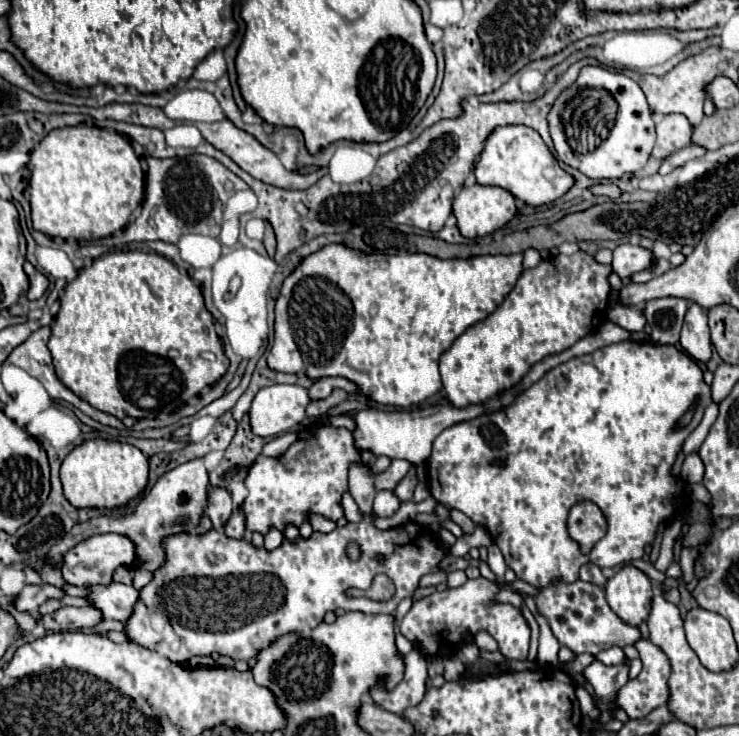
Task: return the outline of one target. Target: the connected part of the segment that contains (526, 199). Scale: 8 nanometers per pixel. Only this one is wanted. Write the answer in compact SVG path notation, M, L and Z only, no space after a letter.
M523 125L497 127L489 135L473 173L479 185L503 187L515 199L531 207L551 205L553 201L563 197L573 185L573 177L559 167L557 159L553 157L549 147L543 143L541 135L537 131L531 131L531 127L523 127Z

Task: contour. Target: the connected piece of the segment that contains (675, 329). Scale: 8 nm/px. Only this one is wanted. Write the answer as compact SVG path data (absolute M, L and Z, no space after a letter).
M677 297L651 299L651 303L645 303L645 317L651 329L649 341L657 345L677 345L687 309L689 301Z

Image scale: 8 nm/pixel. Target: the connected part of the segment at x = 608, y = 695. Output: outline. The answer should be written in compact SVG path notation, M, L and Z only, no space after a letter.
M629 659L619 665L603 665L599 661L593 661L583 669L583 677L593 685L595 693L601 697L601 709L607 709L607 703L615 699L615 691L627 683L629 675Z

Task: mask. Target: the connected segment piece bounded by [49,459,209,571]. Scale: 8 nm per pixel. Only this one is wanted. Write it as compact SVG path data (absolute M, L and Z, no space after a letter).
M193 459L193 461L181 463L179 467L167 471L155 483L155 487L139 501L139 505L135 507L135 511L131 515L123 515L123 517L117 517L117 519L97 517L97 519L89 519L87 523L77 523L71 529L71 533L67 533L49 551L49 555L59 557L59 555L67 553L69 549L73 549L77 543L81 543L81 541L85 541L93 535L119 533L119 535L127 535L135 543L137 557L139 557L137 565L145 567L149 571L157 571L165 563L165 547L163 547L165 537L191 533L195 527L199 527L201 517L205 515L207 499L209 499L209 473L203 465L203 459Z

